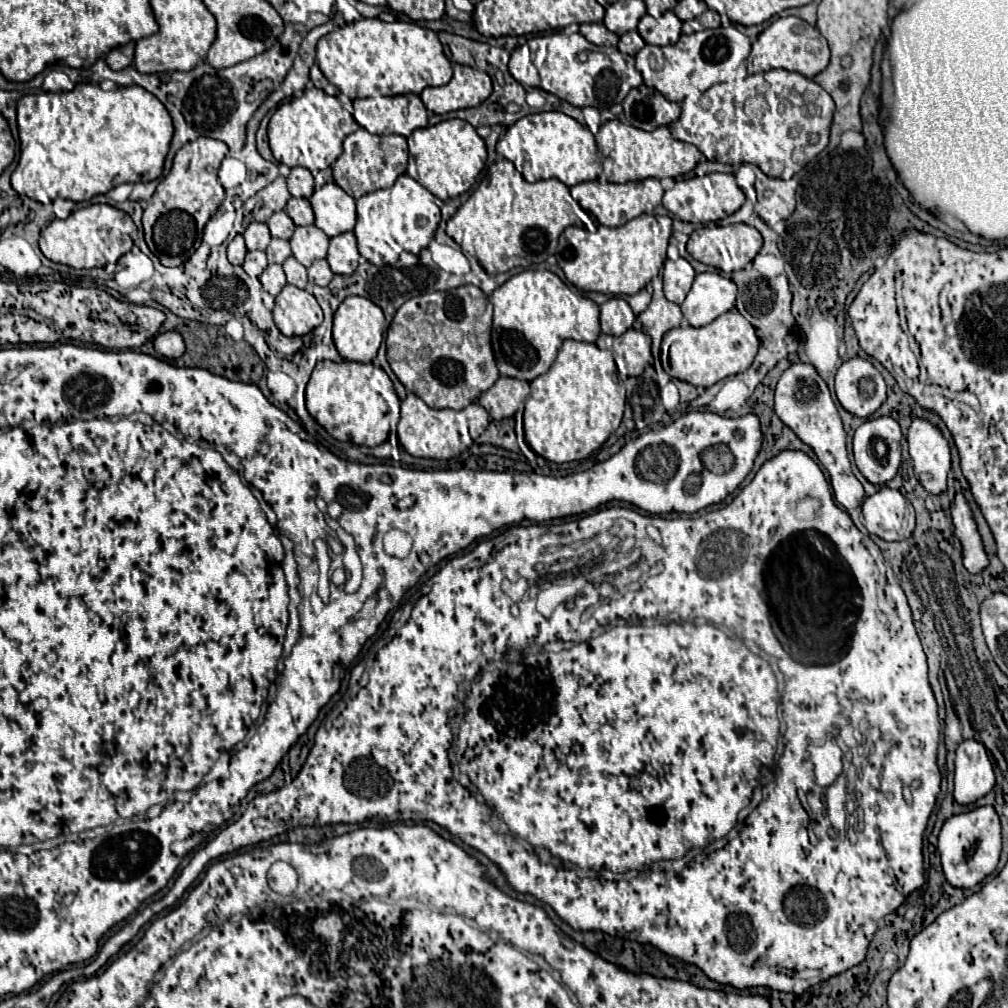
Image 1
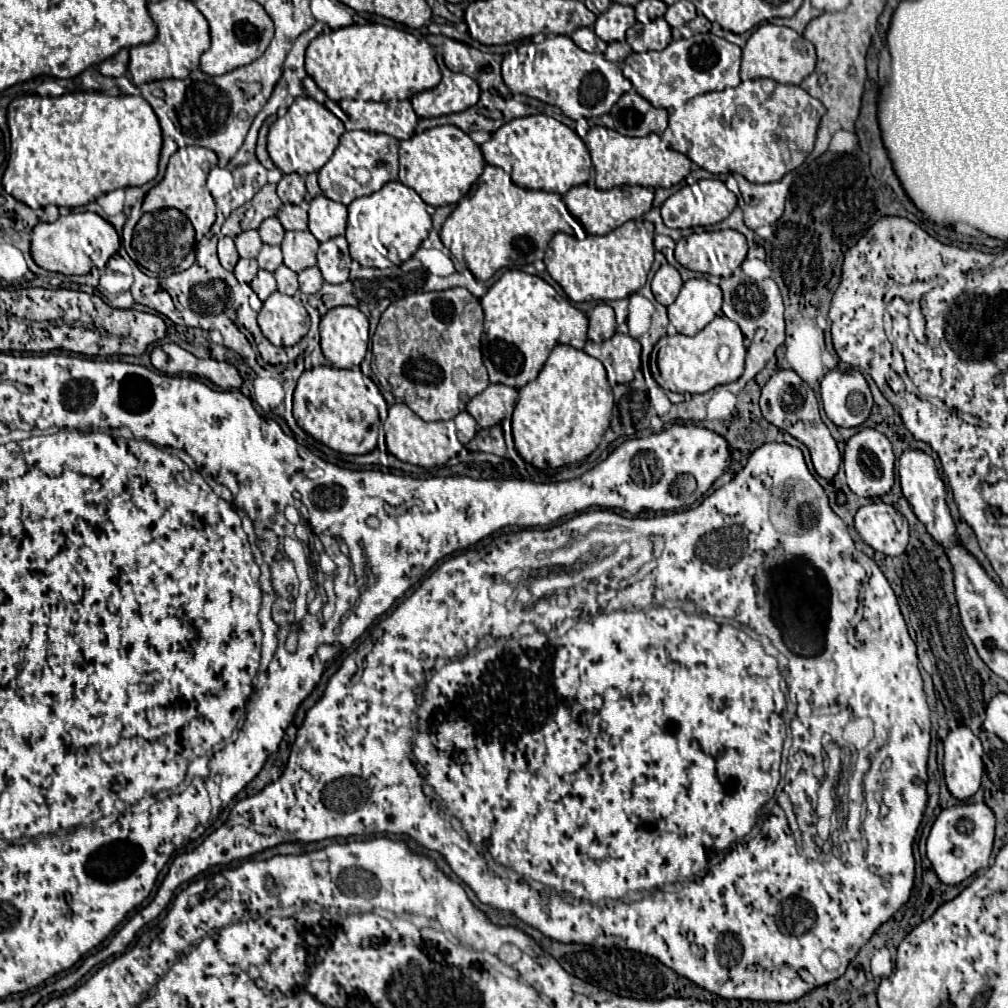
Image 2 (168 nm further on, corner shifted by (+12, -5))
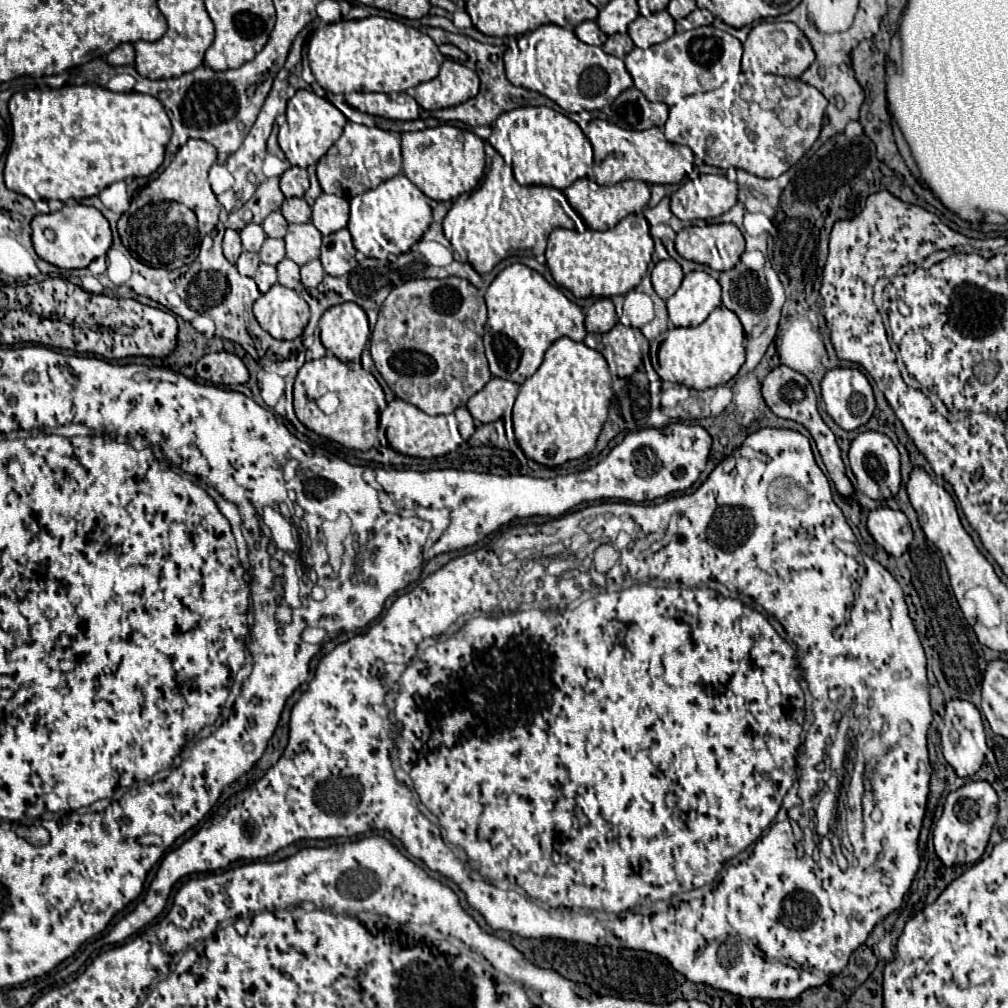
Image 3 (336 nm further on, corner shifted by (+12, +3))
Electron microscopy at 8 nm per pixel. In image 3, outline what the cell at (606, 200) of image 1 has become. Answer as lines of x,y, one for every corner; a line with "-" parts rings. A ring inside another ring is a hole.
581,178
581,180
573,182
569,188
565,188
563,194
567,196
567,200
571,200
571,206
579,212
579,216
583,216
583,220
587,220
587,226
593,230
613,228
627,214
641,212
641,208
651,198
649,184
643,180
623,180
623,182
617,182
613,186
599,186
595,180

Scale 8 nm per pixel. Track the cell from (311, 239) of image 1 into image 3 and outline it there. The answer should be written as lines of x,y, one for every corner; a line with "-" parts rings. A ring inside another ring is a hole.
311,222
289,224
285,244
287,244
287,258
291,258
295,264
303,266
313,258
319,258
321,232

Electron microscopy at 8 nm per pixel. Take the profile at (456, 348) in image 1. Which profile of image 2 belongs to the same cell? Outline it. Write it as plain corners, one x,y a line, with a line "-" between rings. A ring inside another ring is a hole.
449,288
441,292
421,292
393,302
381,316
373,334
371,370
383,390
389,390
399,402
407,404
425,422
453,420
465,410
467,402
489,386
487,370
481,358
483,310
479,300
467,288

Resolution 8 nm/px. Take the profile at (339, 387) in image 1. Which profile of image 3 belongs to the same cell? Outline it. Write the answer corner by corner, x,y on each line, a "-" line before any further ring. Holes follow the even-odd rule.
325,354
319,360
309,360
297,372
293,385
293,399
297,418
319,436
325,436
355,450
371,450
377,444
377,436
380,445
388,445
385,430
379,428
377,433
380,413
387,407
385,394
375,376
371,372
365,372
359,362
347,364
335,358
333,354
-
325,392
333,392
341,400
339,410
335,414
323,414
321,408
315,404
315,400
321,398

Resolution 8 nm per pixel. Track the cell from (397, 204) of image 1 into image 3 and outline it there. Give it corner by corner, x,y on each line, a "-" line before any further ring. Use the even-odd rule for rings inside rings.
397,174
373,190
367,190
351,198
349,232
353,246
367,258
387,258
389,254
403,254
415,242
421,240
429,224
433,222
429,198
403,174

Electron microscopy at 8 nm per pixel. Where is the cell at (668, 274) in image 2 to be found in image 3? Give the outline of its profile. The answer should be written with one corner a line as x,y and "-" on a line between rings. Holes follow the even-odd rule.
673,258
657,262
657,266
655,266
653,272
651,272
653,288
655,288
655,292
657,292
663,300
671,298
671,296
677,292
681,280
683,280
683,270
681,270
681,266
679,266

